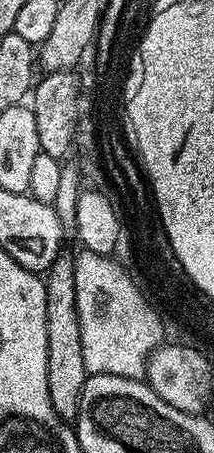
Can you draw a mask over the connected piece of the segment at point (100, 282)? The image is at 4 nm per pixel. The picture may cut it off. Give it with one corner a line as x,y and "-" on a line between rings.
82,250
76,256
76,290
78,291
78,318
80,320
80,347
84,350
84,366
87,373
99,376
112,374
120,378
142,380
146,363
161,341
161,318
142,291
126,273
125,268
113,255
101,256

